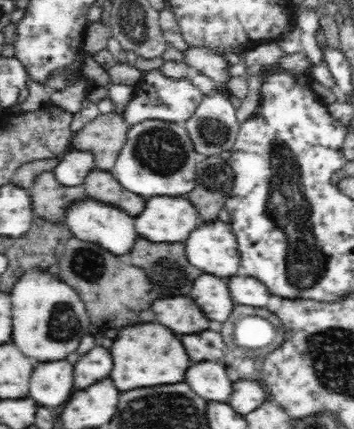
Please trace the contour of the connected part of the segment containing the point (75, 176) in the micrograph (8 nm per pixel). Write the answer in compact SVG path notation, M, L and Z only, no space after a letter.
M71 149L60 158L54 173L59 182L67 186L83 184L85 176L96 169L95 157L90 152Z

